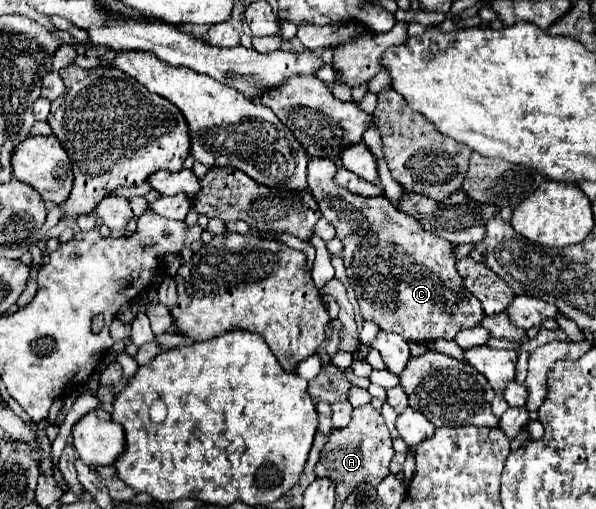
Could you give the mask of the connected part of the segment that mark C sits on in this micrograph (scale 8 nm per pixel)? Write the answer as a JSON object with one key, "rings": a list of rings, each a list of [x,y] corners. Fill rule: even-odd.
{"rings":[[[316,157],[308,161],[308,187],[318,201],[322,215],[334,225],[336,237],[340,237],[344,243],[342,257],[346,275],[356,291],[364,321],[374,321],[376,325],[380,325],[382,331],[398,333],[406,341],[414,343],[430,343],[438,339],[452,341],[458,331],[478,327],[486,315],[480,307],[480,301],[474,295],[468,295],[468,291],[464,291],[464,281],[456,271],[458,259],[454,255],[452,243],[420,229],[420,223],[416,223],[412,215],[404,215],[404,211],[400,211],[400,207],[396,207],[396,203],[384,195],[362,197],[346,191],[344,187],[334,185],[334,173],[336,165],[332,159]]]}

